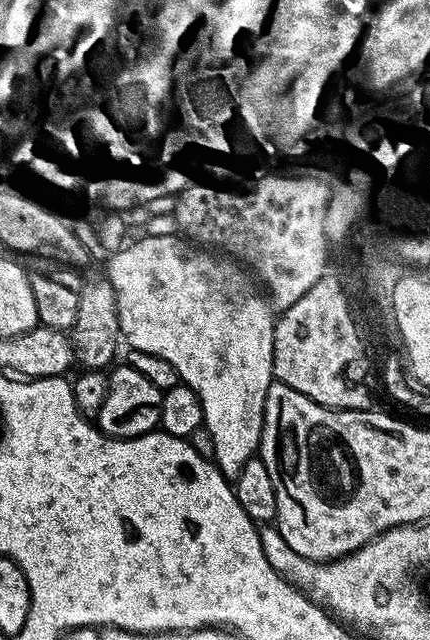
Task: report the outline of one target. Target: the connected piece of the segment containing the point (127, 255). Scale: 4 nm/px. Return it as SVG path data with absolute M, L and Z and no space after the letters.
M147 235L136 243L128 242L112 254L115 256L105 275L115 290L119 330L126 346L169 361L179 374L180 384L196 392L203 410L202 426L211 438L213 462L227 480L233 481L245 461L259 450L265 397L273 382L276 316L272 304L255 292L256 284L238 262L175 235Z

